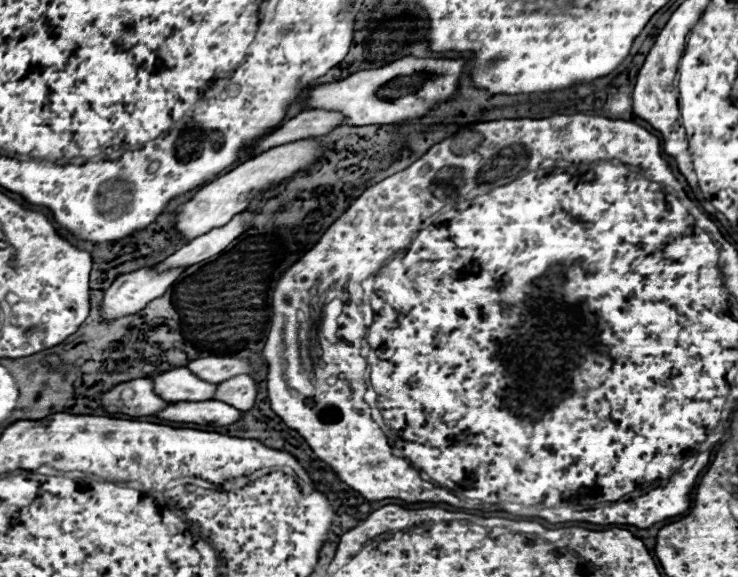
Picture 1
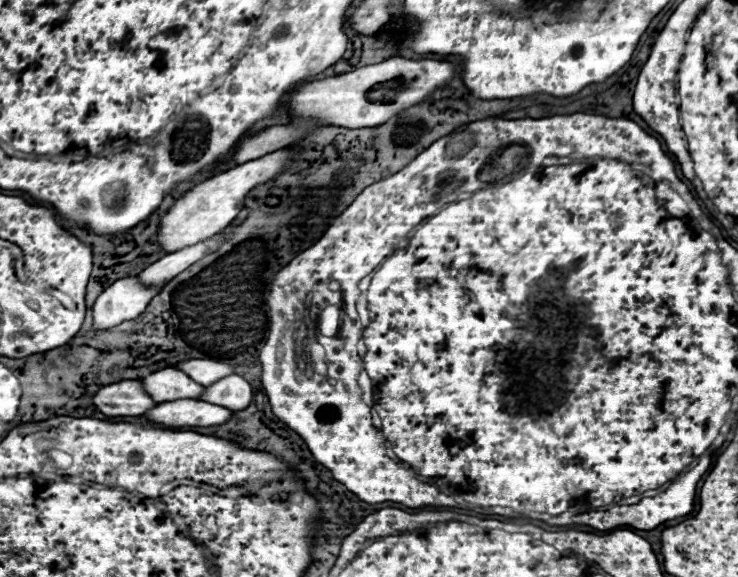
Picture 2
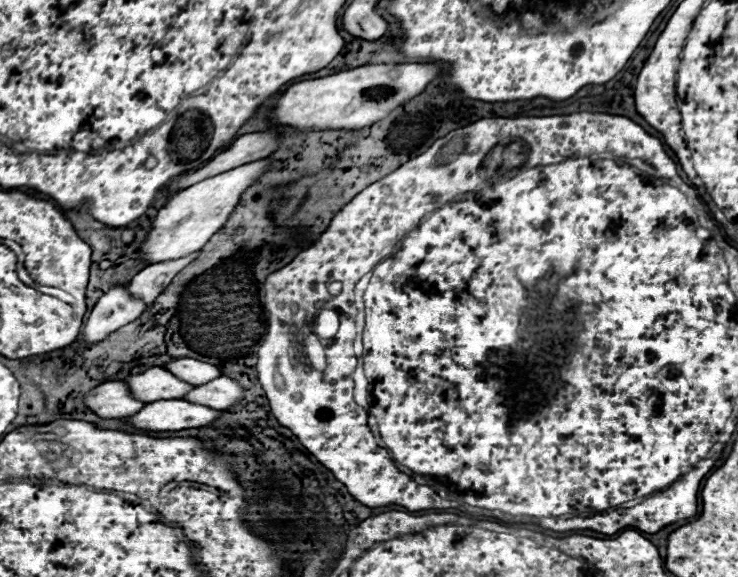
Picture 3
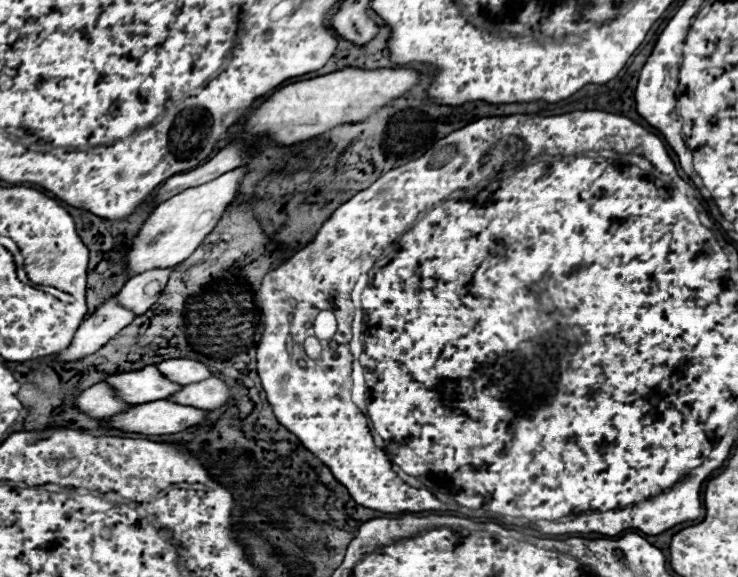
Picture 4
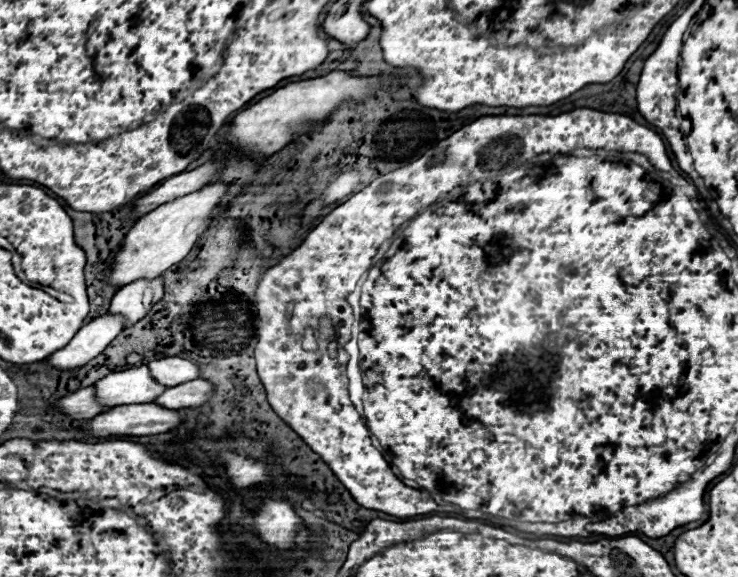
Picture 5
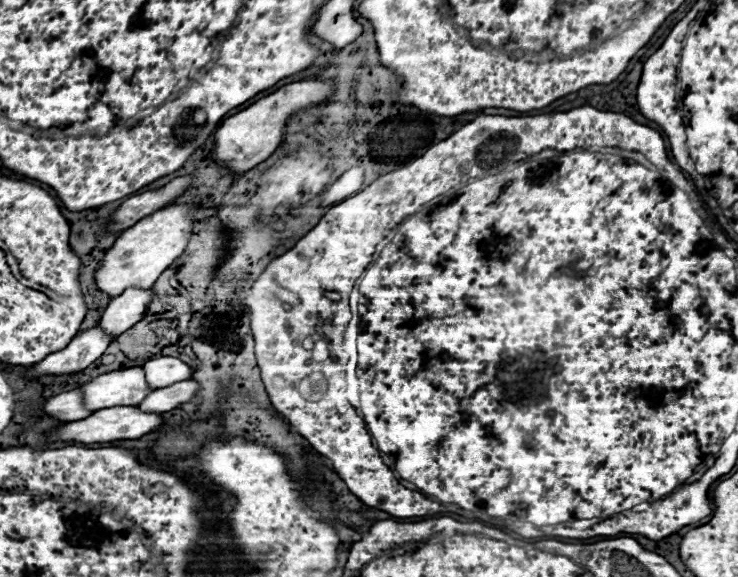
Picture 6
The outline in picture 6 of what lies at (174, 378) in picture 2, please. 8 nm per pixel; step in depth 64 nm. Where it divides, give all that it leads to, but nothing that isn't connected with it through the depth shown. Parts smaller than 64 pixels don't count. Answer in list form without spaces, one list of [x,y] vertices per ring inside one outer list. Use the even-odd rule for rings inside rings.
[[[136,366],[136,368],[126,368],[126,370],[114,370],[112,374],[102,374],[100,378],[94,378],[88,384],[84,384],[82,390],[84,390],[84,402],[88,410],[100,410],[100,406],[134,406],[142,402],[146,394],[150,394],[150,390],[154,388],[146,384],[144,370]]]

